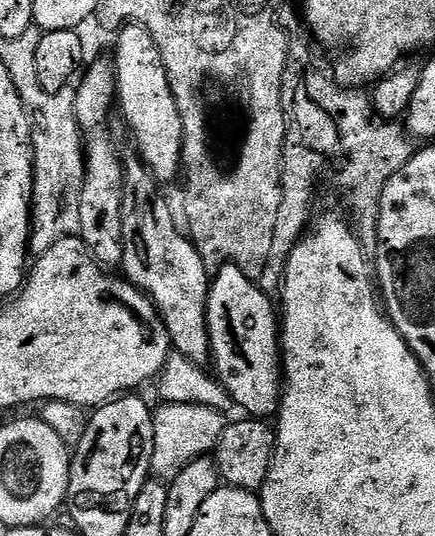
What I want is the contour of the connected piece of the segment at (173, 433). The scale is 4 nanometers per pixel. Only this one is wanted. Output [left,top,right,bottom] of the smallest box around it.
[151,403,227,481]

